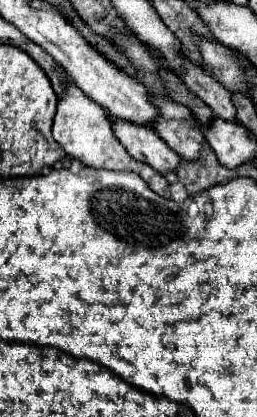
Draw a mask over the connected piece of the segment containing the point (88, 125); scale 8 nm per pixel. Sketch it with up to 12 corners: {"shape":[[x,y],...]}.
{"shape":[[68,83],[52,127],[86,167],[134,171],[160,197],[168,181],[134,161],[108,113]]}

